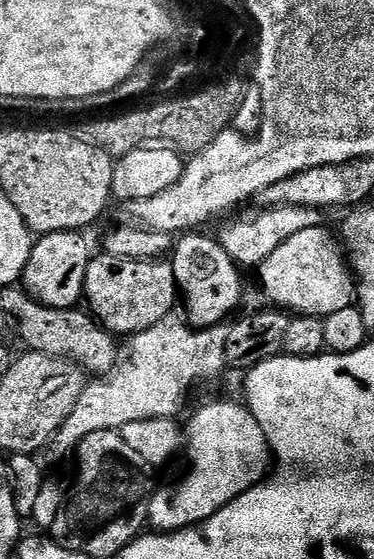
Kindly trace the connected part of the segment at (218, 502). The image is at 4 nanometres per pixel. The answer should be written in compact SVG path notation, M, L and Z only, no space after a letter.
M219 401L197 410L195 417L190 419L187 429L185 427L185 441L185 453L188 453L191 463L189 471L179 485L161 490L158 488L151 497L148 522L158 532L179 532L207 521L217 510L223 509L229 502L264 480L271 467L273 454L267 436L251 410L243 403L237 405Z

